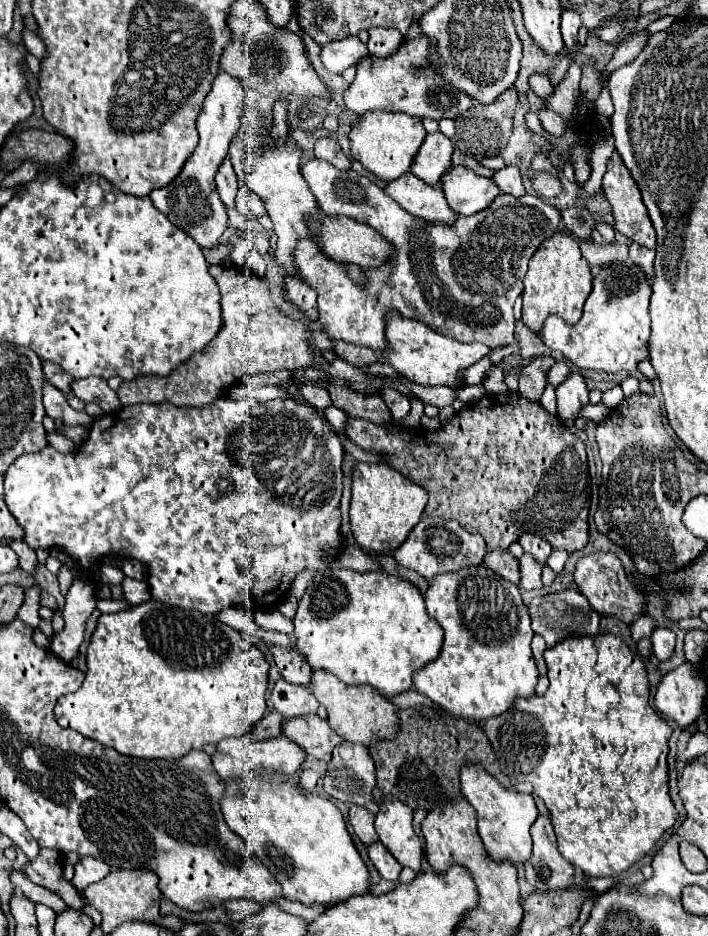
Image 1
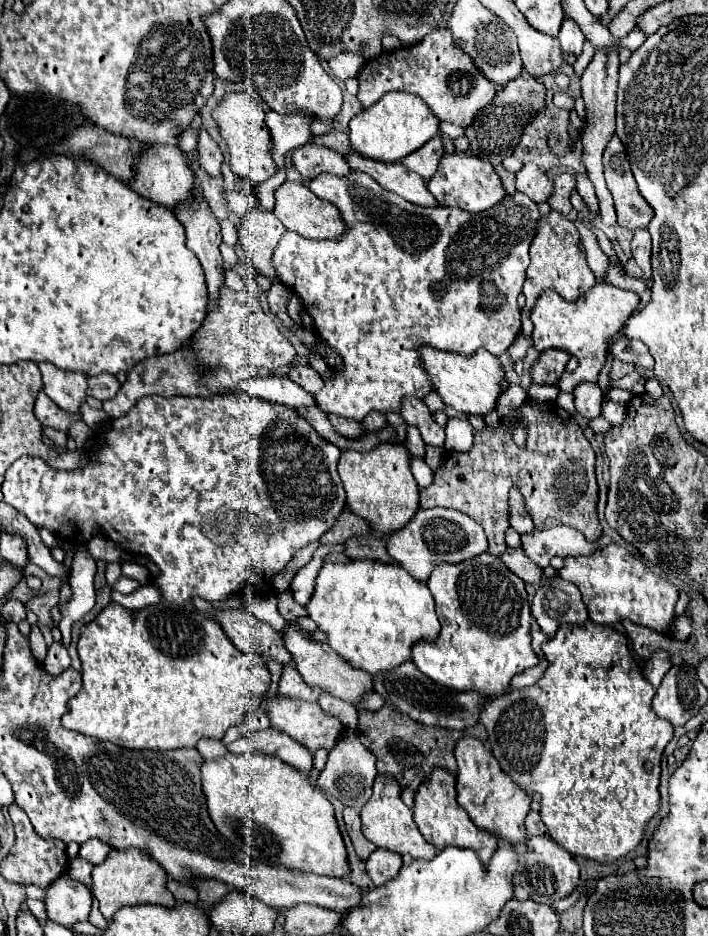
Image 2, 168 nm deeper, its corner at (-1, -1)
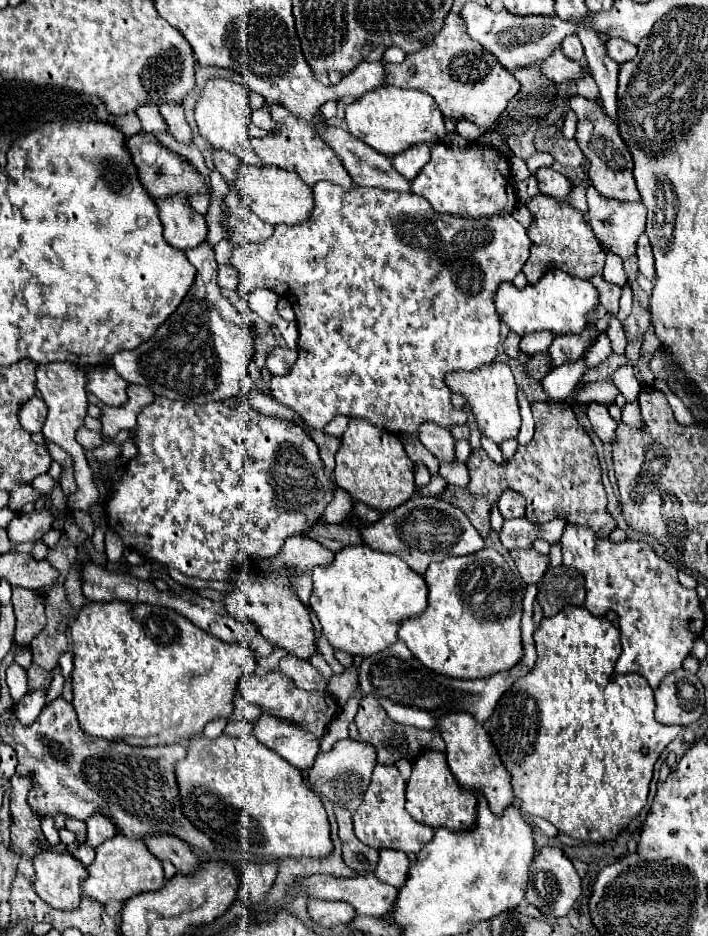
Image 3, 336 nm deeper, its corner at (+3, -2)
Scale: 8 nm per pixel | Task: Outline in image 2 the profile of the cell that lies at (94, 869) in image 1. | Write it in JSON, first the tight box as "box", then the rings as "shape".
{"box":[79,837,111,865],"shape":[[[95,837],[95,839],[89,839],[89,841],[81,843],[79,855],[81,855],[83,859],[91,861],[93,865],[99,865],[99,863],[101,863],[101,861],[107,857],[107,853],[109,853],[109,851],[111,851],[111,845]]]}

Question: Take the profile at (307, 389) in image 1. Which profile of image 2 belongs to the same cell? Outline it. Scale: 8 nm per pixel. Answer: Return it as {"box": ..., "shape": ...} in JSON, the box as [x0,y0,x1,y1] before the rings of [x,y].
{"box":[287,365,323,393],"shape":[[[307,365],[291,367],[291,369],[287,371],[287,375],[289,375],[291,381],[295,381],[299,387],[303,387],[303,389],[309,391],[309,393],[315,393],[315,391],[321,391],[321,389],[323,389],[323,379],[321,379],[321,375],[319,375],[315,369],[307,367]]]}

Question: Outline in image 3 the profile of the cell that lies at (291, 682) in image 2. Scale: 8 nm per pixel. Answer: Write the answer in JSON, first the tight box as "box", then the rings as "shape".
{"box":[279,656,327,692],"shape":[[[285,656],[279,662],[279,670],[283,676],[289,676],[297,688],[303,688],[307,692],[317,692],[317,690],[327,688],[325,680],[319,676],[319,672],[309,662],[297,660],[295,656]]]}

